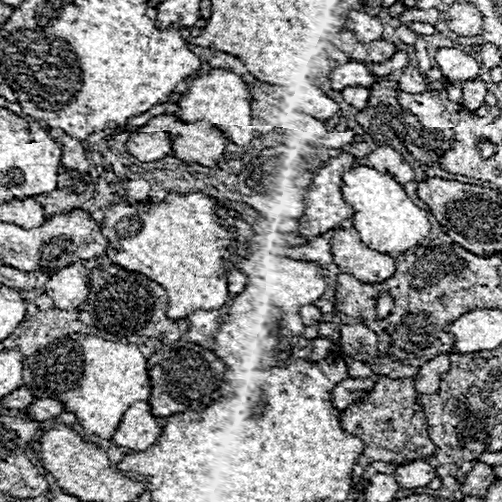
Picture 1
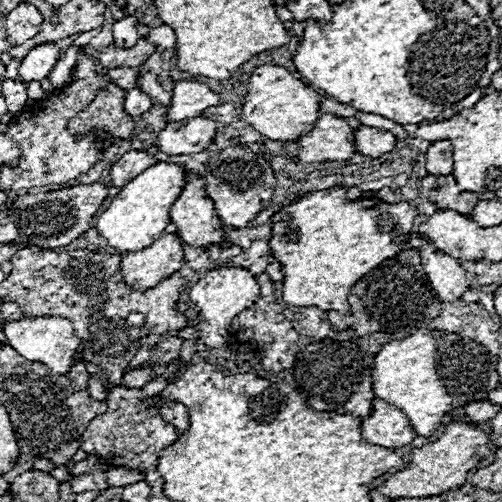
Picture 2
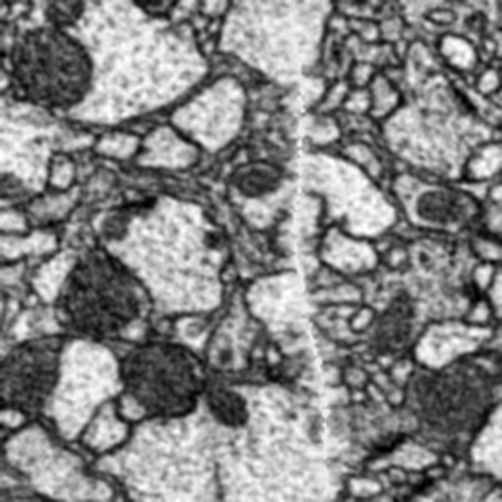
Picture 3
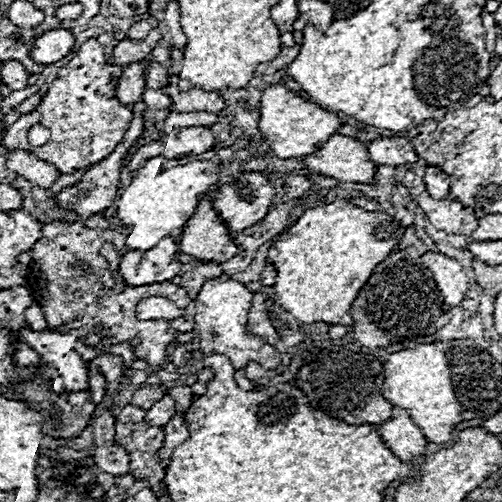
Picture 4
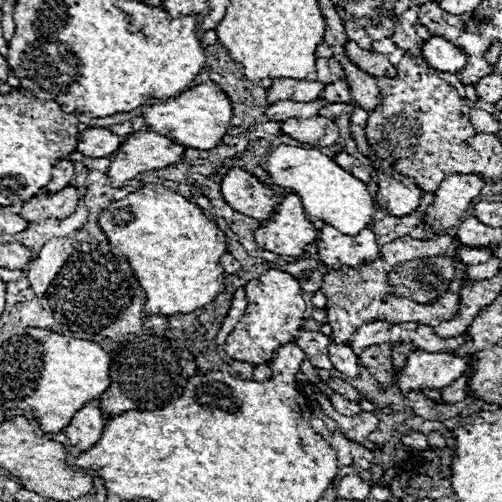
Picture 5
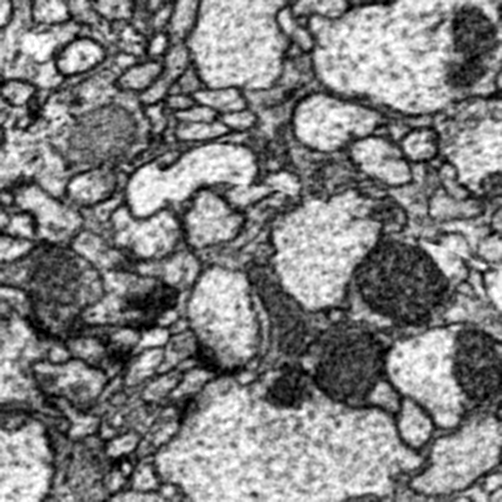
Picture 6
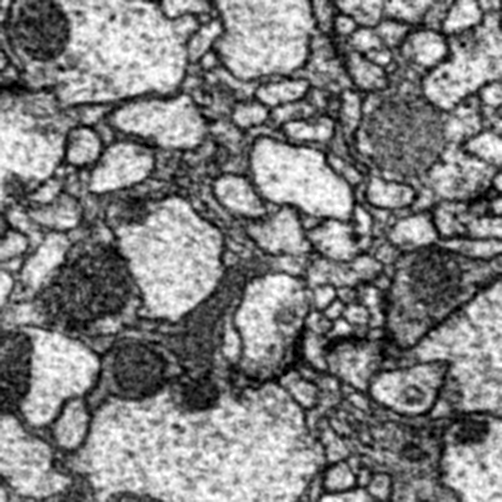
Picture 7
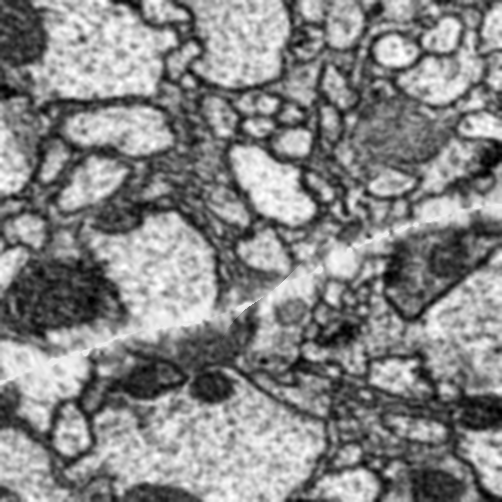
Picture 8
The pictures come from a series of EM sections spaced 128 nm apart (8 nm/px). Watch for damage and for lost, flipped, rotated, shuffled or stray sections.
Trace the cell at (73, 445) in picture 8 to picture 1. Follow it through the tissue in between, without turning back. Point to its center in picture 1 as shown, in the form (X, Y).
(138, 431)

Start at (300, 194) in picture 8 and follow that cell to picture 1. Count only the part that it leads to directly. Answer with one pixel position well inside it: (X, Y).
(388, 222)

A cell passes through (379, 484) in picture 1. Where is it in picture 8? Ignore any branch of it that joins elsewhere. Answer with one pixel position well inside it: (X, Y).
(351, 454)

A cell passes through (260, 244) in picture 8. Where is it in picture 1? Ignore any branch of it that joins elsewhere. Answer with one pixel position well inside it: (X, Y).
(325, 210)

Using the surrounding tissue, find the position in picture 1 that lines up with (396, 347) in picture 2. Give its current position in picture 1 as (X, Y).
(117, 351)

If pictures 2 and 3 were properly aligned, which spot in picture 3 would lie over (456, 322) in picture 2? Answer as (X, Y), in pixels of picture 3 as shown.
(45, 328)

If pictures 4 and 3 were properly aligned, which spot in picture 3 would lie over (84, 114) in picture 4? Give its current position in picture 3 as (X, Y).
(420, 118)

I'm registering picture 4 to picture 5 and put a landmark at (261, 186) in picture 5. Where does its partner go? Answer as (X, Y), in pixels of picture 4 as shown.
(237, 196)

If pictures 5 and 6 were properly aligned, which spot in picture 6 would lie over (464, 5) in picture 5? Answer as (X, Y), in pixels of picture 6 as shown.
(50, 7)

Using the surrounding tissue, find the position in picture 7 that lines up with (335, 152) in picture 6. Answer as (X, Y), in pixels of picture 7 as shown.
(179, 150)

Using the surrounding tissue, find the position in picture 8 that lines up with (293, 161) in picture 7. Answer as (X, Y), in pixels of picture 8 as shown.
(277, 176)

